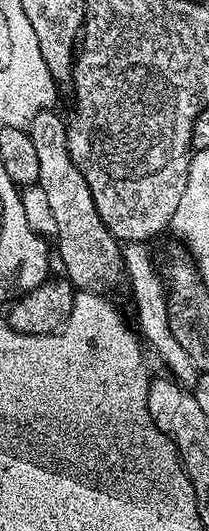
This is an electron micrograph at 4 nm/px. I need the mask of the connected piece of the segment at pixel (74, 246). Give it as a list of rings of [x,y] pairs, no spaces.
[[[46,109],[44,111],[40,111],[39,114],[35,117],[35,121],[29,124],[27,130],[31,137],[31,142],[35,145],[36,156],[39,157],[39,175],[36,184],[41,186],[45,193],[48,196],[48,202],[52,208],[52,214],[56,220],[56,228],[57,233],[55,236],[55,242],[57,242],[57,247],[55,243],[55,255],[61,258],[61,263],[65,266],[65,271],[63,271],[64,278],[68,279],[70,283],[73,284],[74,288],[77,291],[95,291],[98,293],[109,293],[109,290],[112,289],[113,286],[116,285],[117,282],[122,282],[123,276],[125,275],[125,265],[123,262],[123,247],[122,244],[118,241],[118,239],[107,229],[107,225],[103,225],[103,217],[99,217],[99,209],[95,209],[95,201],[91,197],[91,189],[87,189],[87,181],[83,181],[83,175],[79,173],[79,169],[75,165],[75,161],[71,161],[71,157],[69,156],[69,150],[67,149],[67,131],[65,129],[66,120],[64,118],[61,119],[56,115],[56,110]]]

